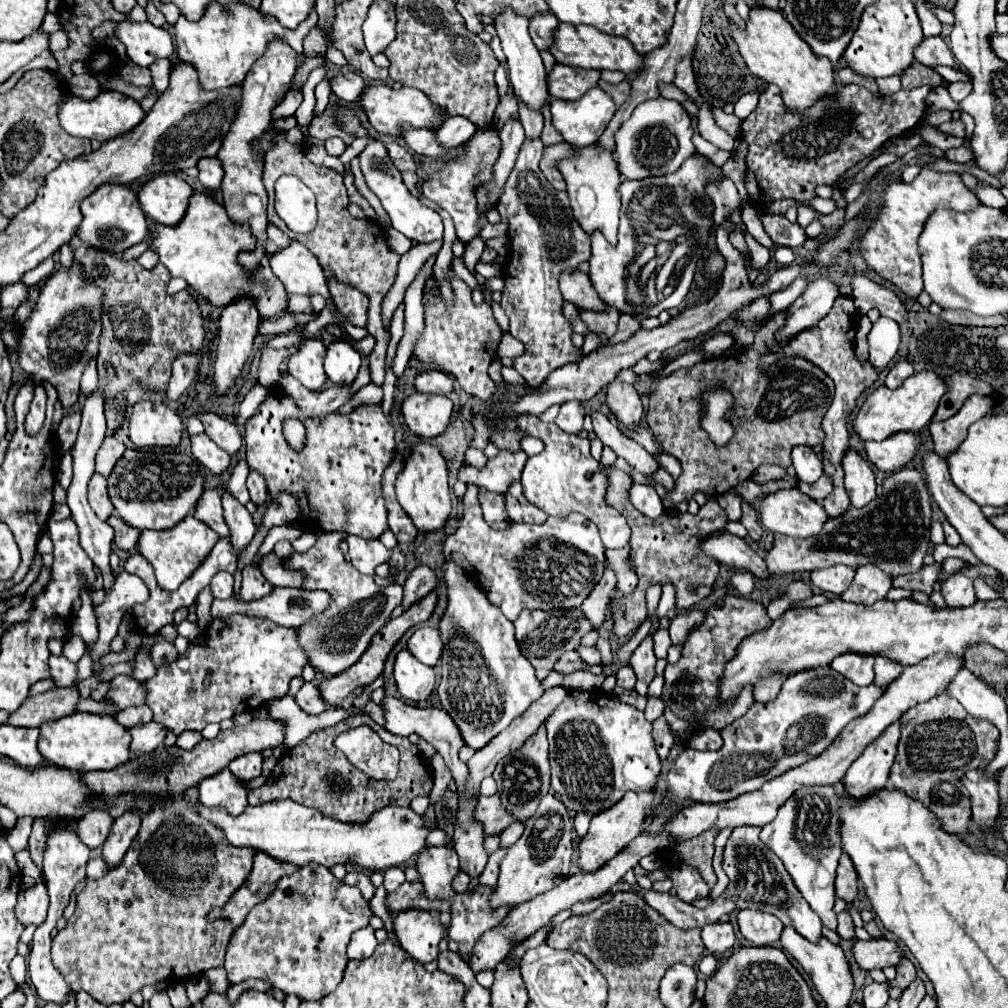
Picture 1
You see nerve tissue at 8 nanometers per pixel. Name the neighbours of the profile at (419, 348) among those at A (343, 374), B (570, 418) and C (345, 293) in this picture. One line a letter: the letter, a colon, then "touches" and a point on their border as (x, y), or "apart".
A: apart
B: apart
C: apart

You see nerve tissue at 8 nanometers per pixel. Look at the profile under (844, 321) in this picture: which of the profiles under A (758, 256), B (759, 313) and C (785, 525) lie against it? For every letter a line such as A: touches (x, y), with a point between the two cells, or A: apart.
A: apart
B: apart
C: touches (824, 510)

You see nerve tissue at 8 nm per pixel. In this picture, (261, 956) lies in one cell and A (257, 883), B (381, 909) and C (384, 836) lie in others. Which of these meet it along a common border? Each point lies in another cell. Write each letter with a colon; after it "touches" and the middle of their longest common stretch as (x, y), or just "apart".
A: touches (267, 897)
B: touches (370, 908)
C: touches (315, 863)

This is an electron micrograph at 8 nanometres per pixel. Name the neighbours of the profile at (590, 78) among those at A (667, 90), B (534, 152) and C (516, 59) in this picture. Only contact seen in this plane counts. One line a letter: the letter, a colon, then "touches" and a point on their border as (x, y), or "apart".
A: apart
B: apart
C: touches (547, 88)

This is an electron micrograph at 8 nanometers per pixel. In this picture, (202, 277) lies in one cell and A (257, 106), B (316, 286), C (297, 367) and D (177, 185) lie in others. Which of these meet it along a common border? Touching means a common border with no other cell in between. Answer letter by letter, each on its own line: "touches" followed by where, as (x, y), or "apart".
A: touches (255, 242)
B: touches (276, 275)
C: apart
D: touches (179, 221)

